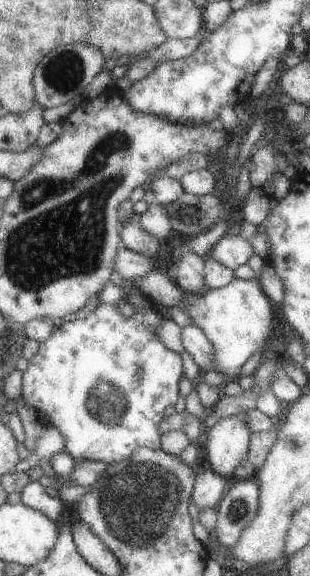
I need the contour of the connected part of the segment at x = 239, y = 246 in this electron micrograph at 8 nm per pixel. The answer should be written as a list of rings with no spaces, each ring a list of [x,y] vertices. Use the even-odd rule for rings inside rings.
[[[231,229],[210,248],[206,257],[212,258],[212,260],[216,260],[234,271],[238,266],[246,264],[254,254],[256,252],[254,252],[251,239],[246,240],[246,238],[236,234],[234,229]]]

